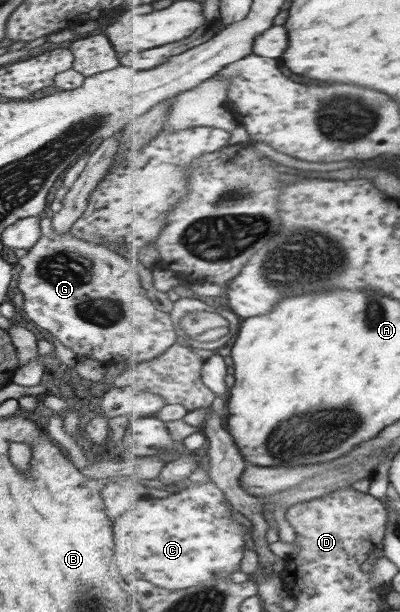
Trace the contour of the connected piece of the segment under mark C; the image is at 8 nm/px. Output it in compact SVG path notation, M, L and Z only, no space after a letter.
M213 482L189 483L182 491L172 493L166 499L146 499L140 507L130 507L118 515L112 523L114 537L114 561L122 563L118 573L124 581L146 579L164 589L188 589L209 583L210 580L226 579L241 569L246 547L246 531L252 532L252 523L235 509L222 489Z

